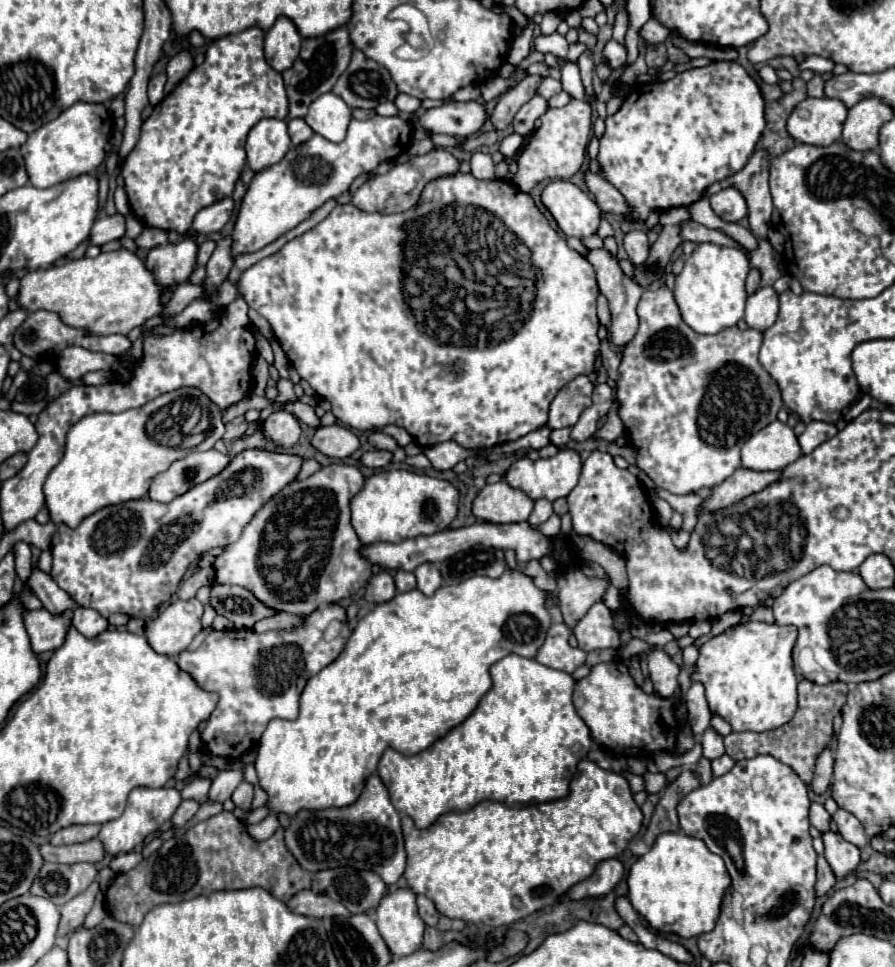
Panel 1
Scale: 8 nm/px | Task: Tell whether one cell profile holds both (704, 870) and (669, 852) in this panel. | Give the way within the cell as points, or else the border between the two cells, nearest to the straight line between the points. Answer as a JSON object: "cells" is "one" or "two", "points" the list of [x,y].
{"cells":"one","points":[[687,856]]}

